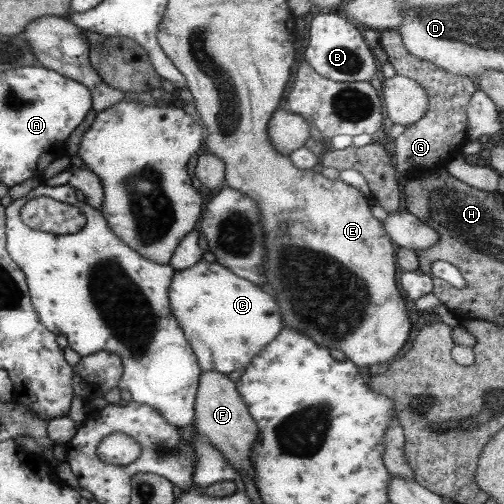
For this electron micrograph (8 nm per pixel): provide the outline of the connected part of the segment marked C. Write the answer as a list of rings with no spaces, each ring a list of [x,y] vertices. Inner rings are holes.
[[[201,259],[189,268],[174,271],[168,286],[168,303],[171,316],[177,321],[187,345],[196,356],[200,372],[217,372],[227,375],[244,369],[255,352],[261,352],[283,328],[275,300],[252,282],[235,276],[220,264]]]

